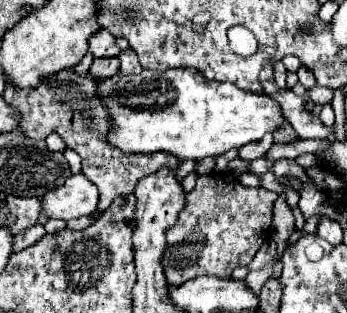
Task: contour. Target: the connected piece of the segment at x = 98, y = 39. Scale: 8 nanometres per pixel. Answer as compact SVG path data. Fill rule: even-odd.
M99 30L89 40L89 52L93 56L97 56L97 58L101 58L101 56L117 56L119 54L119 46L115 44L115 38L109 32Z

